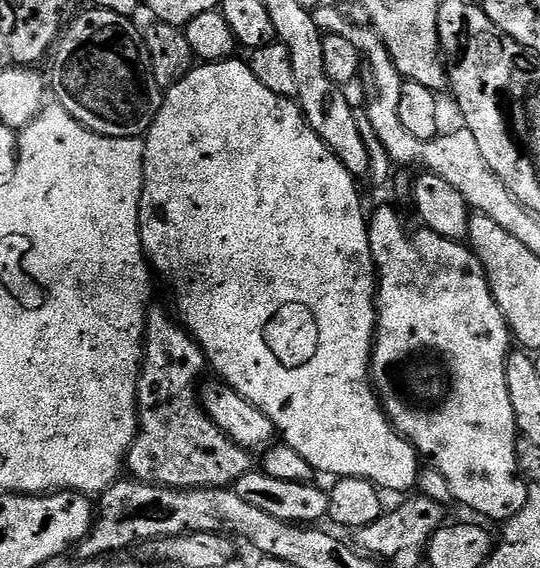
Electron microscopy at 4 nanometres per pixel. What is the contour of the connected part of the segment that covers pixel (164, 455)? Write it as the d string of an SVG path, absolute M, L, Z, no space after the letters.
M160 312L149 315L148 325L144 327L144 363L140 365L140 377L138 378L138 390L136 391L136 437L134 442L128 448L126 457L126 472L133 480L145 480L147 484L160 484L163 488L227 488L235 485L238 478L242 478L242 474L246 474L250 470L248 464L249 453L236 445L230 437L218 427L218 425L210 419L206 414L204 405L200 403L200 394L198 389L201 387L202 379L200 375L206 372L206 357L199 344L192 336L192 333L184 327L179 319L167 316L166 313Z

